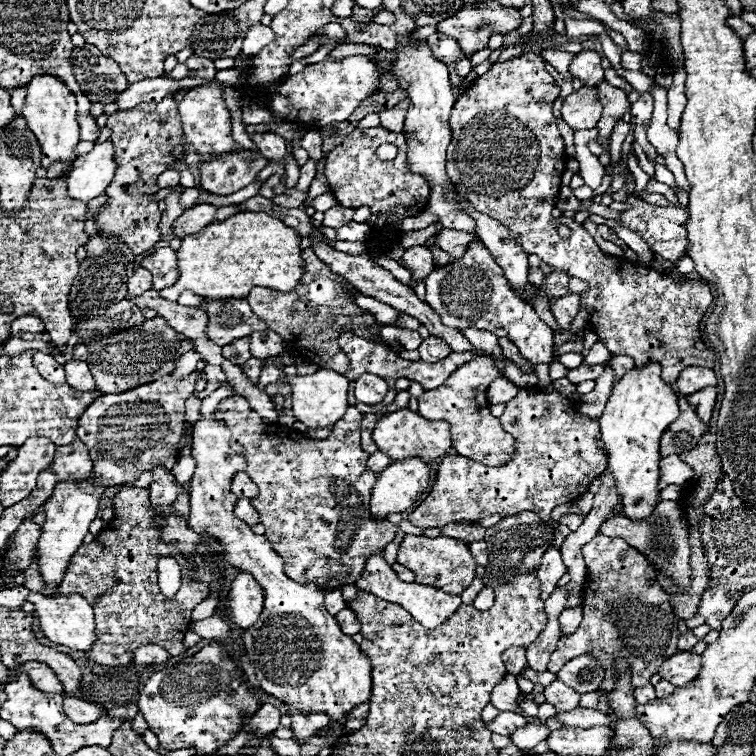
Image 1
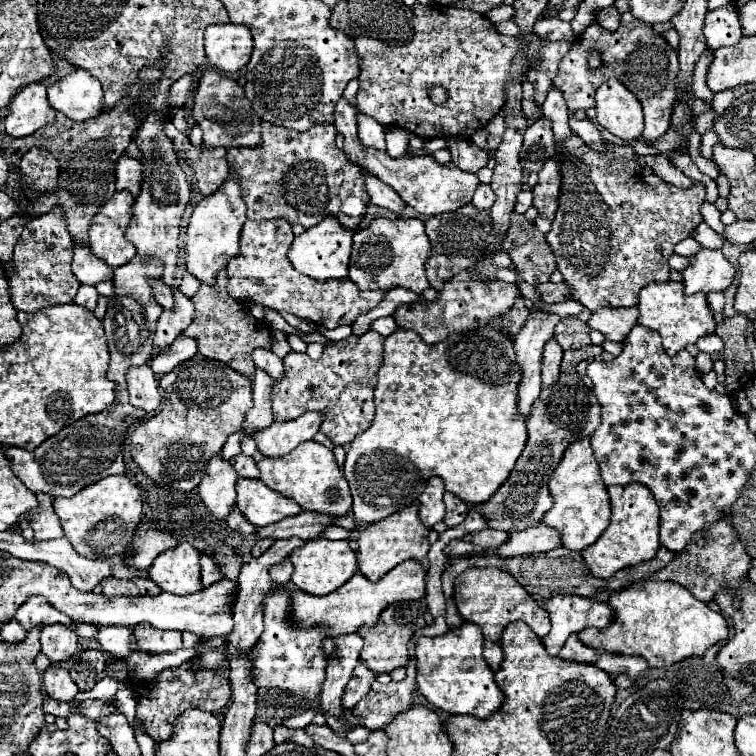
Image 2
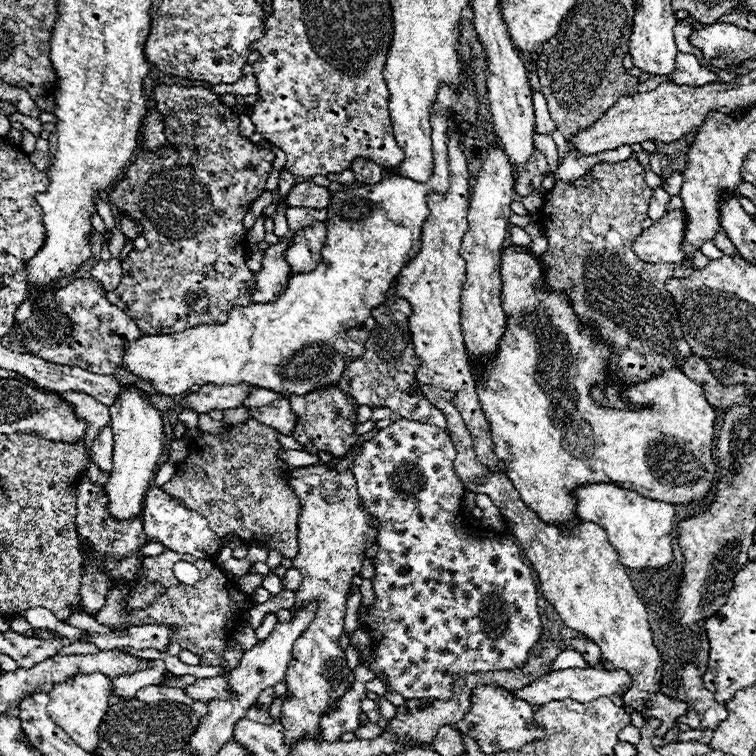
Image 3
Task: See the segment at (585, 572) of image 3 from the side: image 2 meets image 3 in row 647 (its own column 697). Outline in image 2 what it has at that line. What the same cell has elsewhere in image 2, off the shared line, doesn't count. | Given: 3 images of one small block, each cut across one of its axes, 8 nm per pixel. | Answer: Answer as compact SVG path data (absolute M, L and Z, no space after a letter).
M670 580L634 582L612 592L608 606L614 612L612 624L606 628L584 628L578 632L578 638L590 648L644 656L652 668L666 668L688 656L702 656L706 648L728 638L726 618Z

